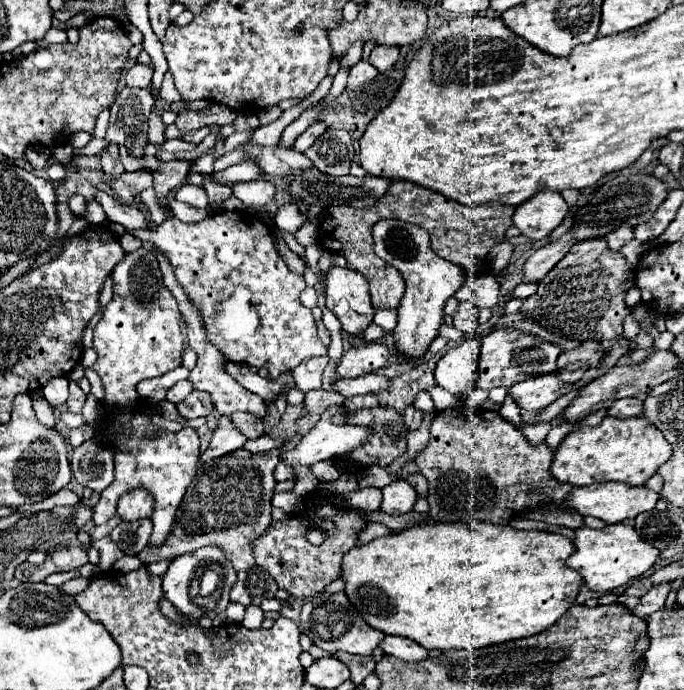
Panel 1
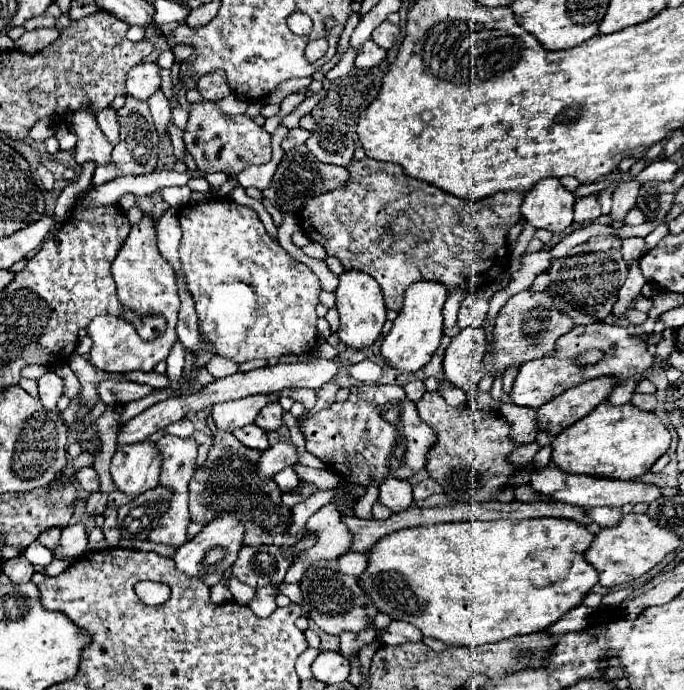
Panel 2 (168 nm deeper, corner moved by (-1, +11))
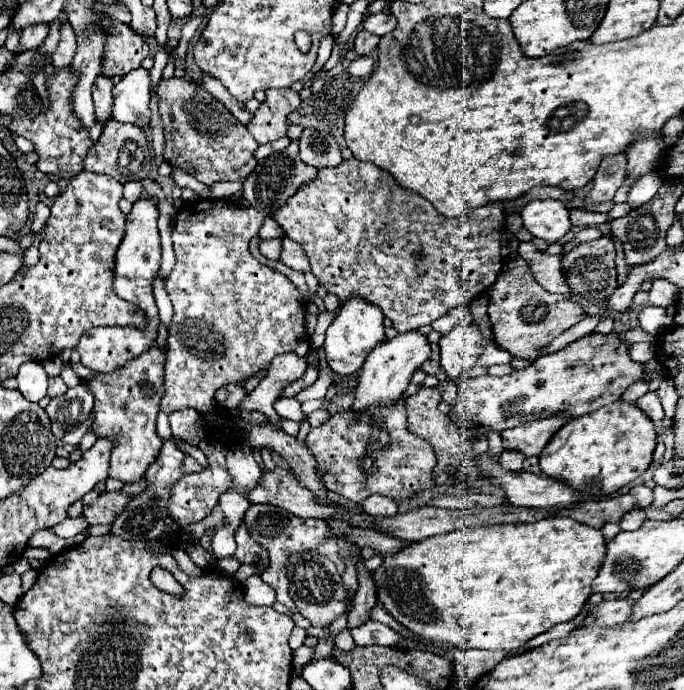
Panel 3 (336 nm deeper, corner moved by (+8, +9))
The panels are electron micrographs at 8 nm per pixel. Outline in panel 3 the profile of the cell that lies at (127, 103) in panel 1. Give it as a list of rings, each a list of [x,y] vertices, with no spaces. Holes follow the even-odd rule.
[[[110,120],[104,126],[104,132],[102,132],[98,144],[88,152],[88,156],[84,160],[84,168],[90,172],[96,172],[96,174],[108,174],[122,184],[128,180],[144,180],[152,170],[152,148],[148,144],[144,130],[138,126]]]

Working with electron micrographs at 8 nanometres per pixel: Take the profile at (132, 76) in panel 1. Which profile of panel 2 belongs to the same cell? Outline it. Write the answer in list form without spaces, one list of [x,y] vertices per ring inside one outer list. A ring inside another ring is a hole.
[[[141,62],[133,66],[127,74],[125,88],[127,94],[133,96],[135,100],[149,100],[161,88],[159,66],[153,62]]]

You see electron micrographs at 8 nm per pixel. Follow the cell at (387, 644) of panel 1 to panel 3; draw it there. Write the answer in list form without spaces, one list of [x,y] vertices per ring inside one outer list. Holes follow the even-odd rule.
[[[368,620],[366,624],[352,628],[350,632],[352,632],[352,638],[358,646],[374,646],[374,644],[394,646],[400,640],[404,640],[404,636],[400,632],[396,632],[390,626],[384,626],[380,622],[374,622],[374,620]]]

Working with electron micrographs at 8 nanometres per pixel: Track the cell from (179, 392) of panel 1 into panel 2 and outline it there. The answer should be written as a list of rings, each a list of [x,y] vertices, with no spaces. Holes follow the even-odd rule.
[[[129,372],[129,374],[123,374],[123,378],[137,384],[149,384],[153,388],[163,388],[169,382],[165,374],[157,374],[157,372]]]

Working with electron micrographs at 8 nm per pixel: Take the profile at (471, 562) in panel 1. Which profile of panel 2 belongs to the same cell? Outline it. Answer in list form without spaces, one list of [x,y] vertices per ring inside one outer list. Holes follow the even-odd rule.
[[[531,518],[531,520],[495,520],[495,522],[477,522],[477,520],[469,520],[469,522],[451,522],[451,524],[433,524],[433,526],[417,526],[417,528],[407,528],[407,530],[399,530],[393,532],[385,538],[381,538],[371,550],[369,550],[369,566],[367,570],[359,576],[361,586],[365,588],[365,592],[369,592],[369,596],[375,600],[377,608],[385,614],[389,614],[393,620],[403,620],[409,622],[413,626],[417,626],[425,636],[429,638],[437,638],[449,646],[457,644],[457,646],[481,646],[481,644],[489,644],[489,642],[499,642],[511,636],[519,636],[519,634],[533,634],[533,632],[541,632],[545,628],[549,628],[551,624],[555,624],[563,614],[567,614],[571,608],[579,606],[585,598],[585,594],[589,594],[589,590],[597,584],[599,576],[595,576],[595,568],[583,558],[583,552],[591,546],[595,534],[591,534],[587,530],[587,526],[573,522],[573,520],[565,520],[565,518]]]

